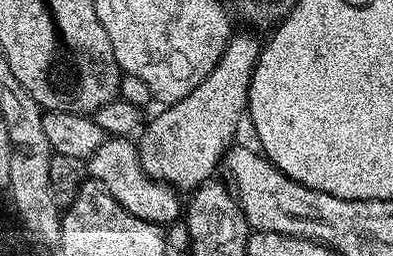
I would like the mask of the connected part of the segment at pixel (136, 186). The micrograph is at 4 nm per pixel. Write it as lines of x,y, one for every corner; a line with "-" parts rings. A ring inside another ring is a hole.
122,136
104,139
103,145
86,161
85,168
90,179
100,180
107,187
108,194
121,206
125,206
125,210
129,210
133,218
168,226
167,224
173,223
178,216
180,219
184,211
184,201
179,201
180,193
176,189
145,174
139,161
138,147
130,139

